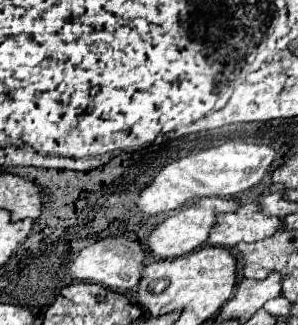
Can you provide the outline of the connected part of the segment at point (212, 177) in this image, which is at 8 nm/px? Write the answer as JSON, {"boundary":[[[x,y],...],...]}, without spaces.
{"boundary":[[[228,140],[222,146],[202,150],[198,154],[186,156],[162,168],[152,180],[152,184],[140,192],[138,208],[144,214],[160,214],[160,212],[182,208],[196,198],[206,198],[206,196],[232,198],[244,190],[258,186],[262,178],[268,174],[276,156],[278,152],[266,144],[248,144],[240,140]]]}

